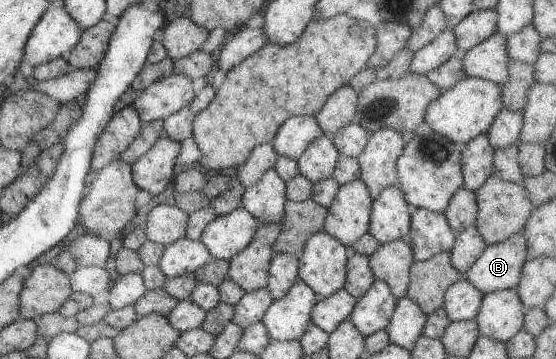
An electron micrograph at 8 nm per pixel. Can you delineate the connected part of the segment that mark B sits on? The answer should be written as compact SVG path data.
M520 232L504 241L487 245L463 278L480 294L515 288L522 265L527 261L525 243Z

